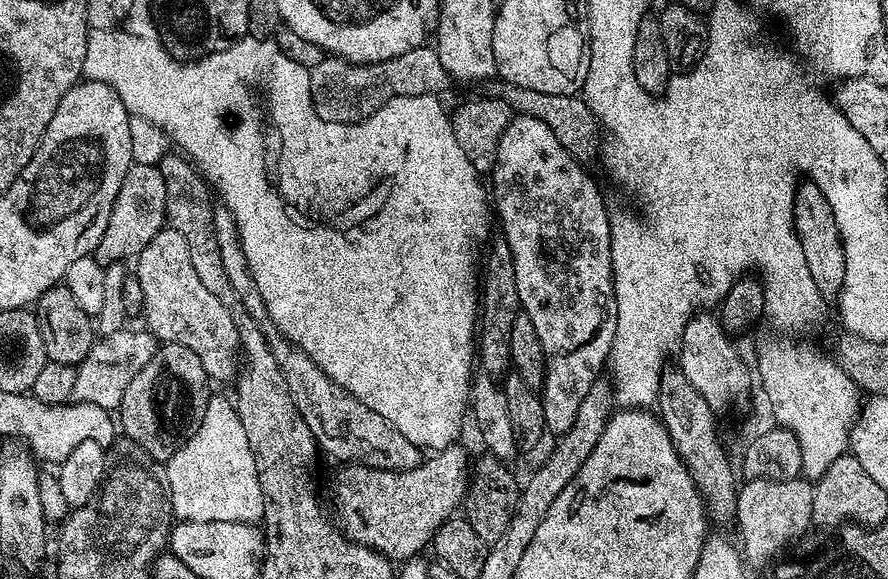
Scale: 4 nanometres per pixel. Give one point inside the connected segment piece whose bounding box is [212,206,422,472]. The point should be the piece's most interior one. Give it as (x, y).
(345, 428)

